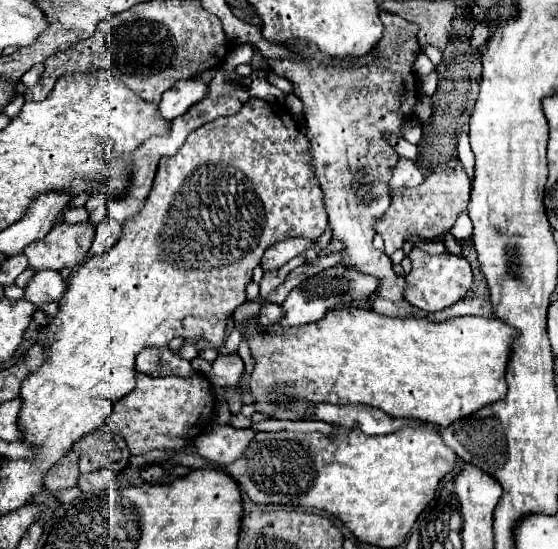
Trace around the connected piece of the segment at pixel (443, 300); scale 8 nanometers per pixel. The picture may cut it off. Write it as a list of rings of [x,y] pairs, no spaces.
[[[412,248],[412,252],[408,254],[410,262],[412,262],[412,270],[406,276],[408,288],[406,288],[406,298],[410,300],[410,304],[426,310],[426,312],[438,312],[444,310],[452,304],[456,304],[458,300],[462,300],[472,284],[472,270],[468,260],[452,256],[452,254],[442,254],[442,256],[432,256],[420,248]]]

